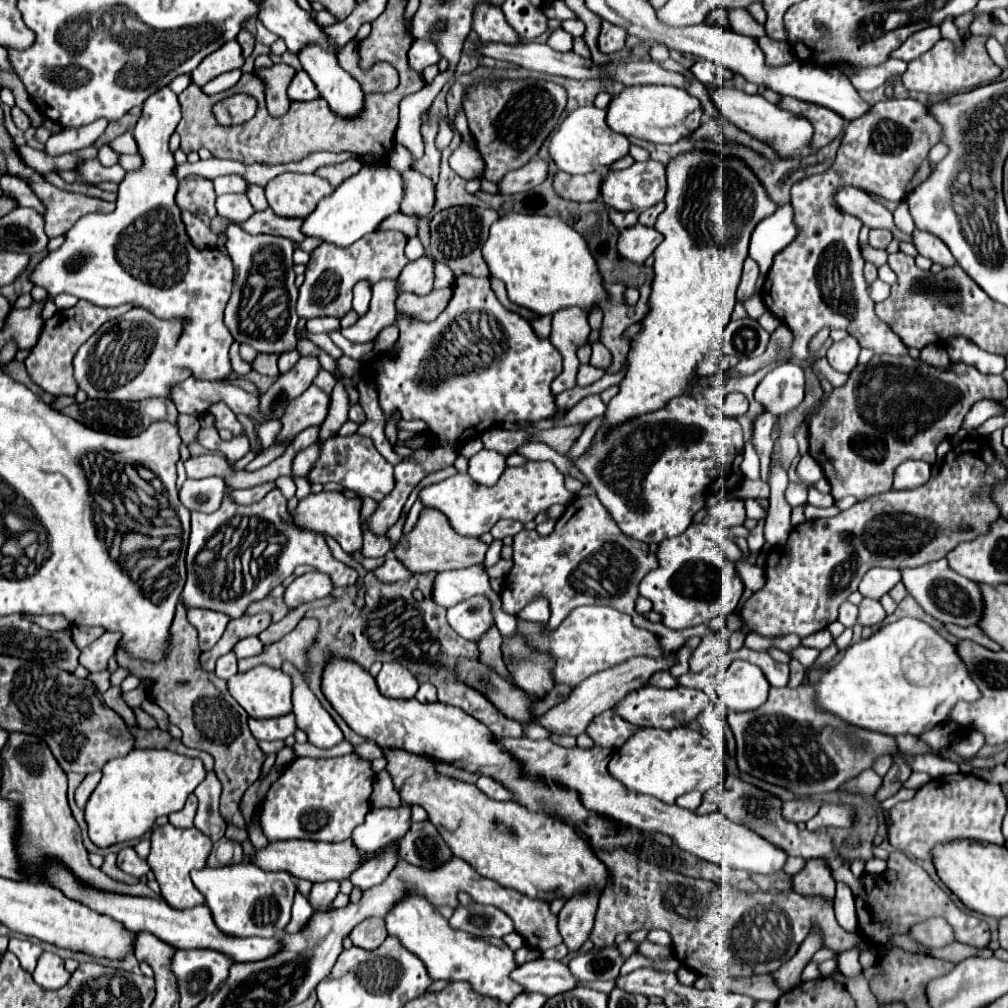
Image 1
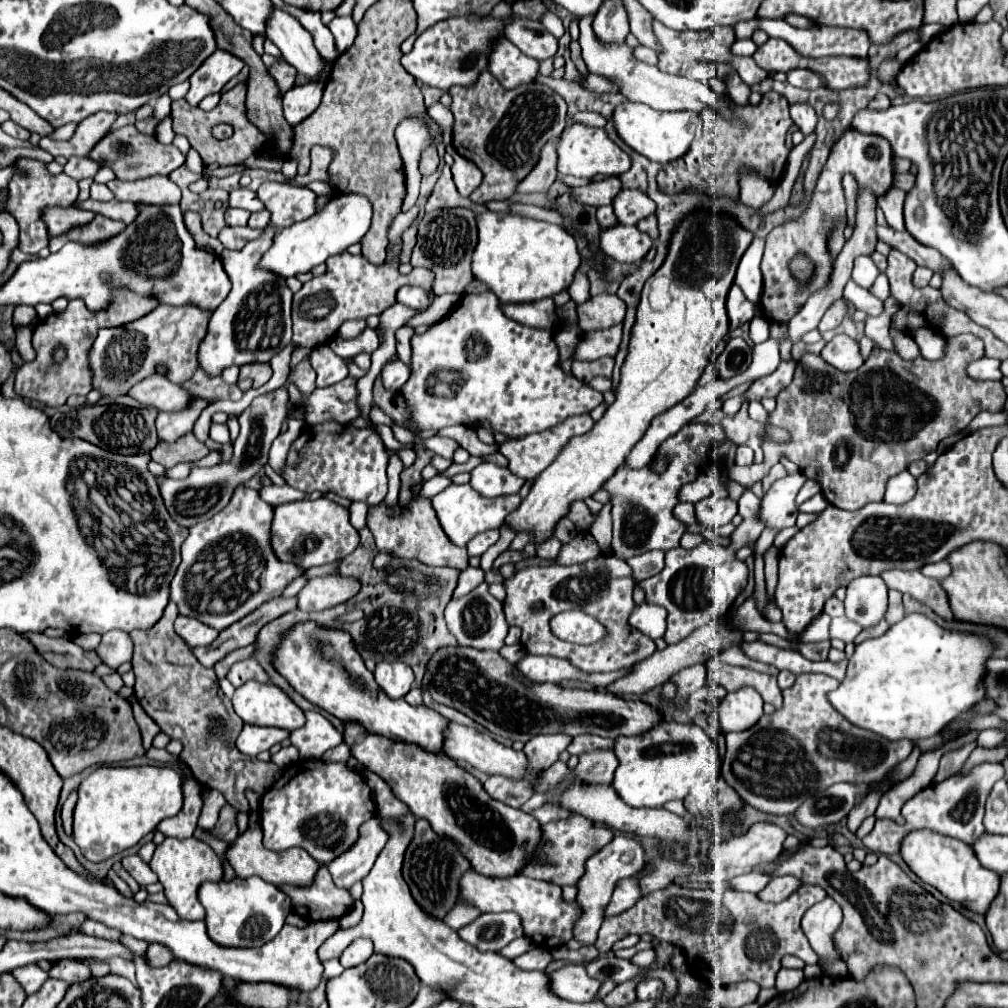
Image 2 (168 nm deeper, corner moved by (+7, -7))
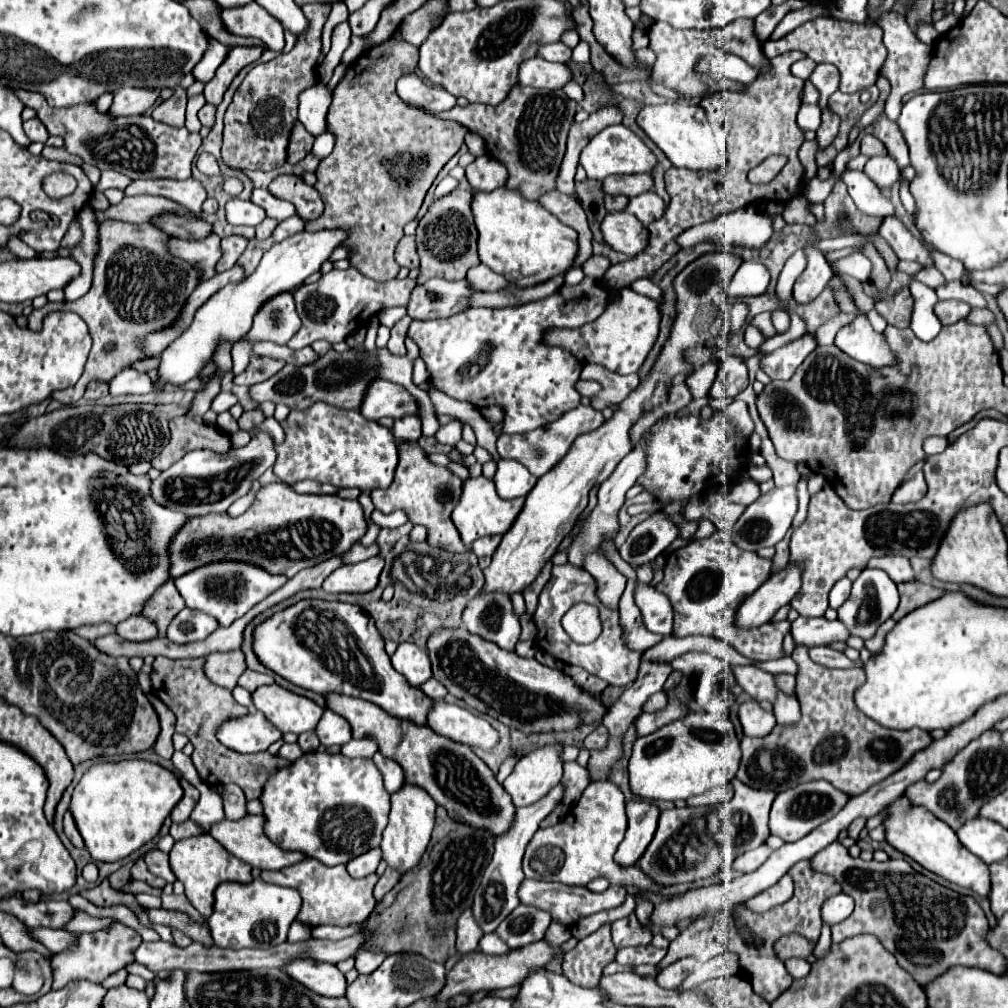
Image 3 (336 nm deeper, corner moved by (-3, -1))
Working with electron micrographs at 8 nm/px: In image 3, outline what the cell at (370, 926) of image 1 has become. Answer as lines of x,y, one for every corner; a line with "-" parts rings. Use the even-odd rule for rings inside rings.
362,949
358,951
356,955
356,969
358,973
372,973
384,959
386,959
388,953
382,953
382,951
368,951
368,949

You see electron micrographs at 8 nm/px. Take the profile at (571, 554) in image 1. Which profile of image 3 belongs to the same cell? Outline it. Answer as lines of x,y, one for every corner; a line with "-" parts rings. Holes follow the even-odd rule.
554,565
552,567
552,577
550,581
544,585
540,597
538,597
538,607
536,607
536,613
534,613
534,623
536,623
536,645
546,651
546,653
552,653
552,657
556,657
558,661
566,663
566,665
578,665
582,669
586,669
588,673
608,681
610,685
628,685
636,679
636,673
638,673
638,663
640,663
640,657
642,653
640,651
632,651
626,641
624,641
624,627
620,623
620,611
618,609
610,609
606,607
600,599
598,599
598,585
596,585
596,579
582,567
576,567
576,565
-
574,603
592,603
592,605
598,605
600,607
600,617
602,617
602,625
604,625
604,631
602,635
590,643
590,645
580,645
580,643
574,643
570,641
570,637
566,635
566,631
562,629
560,625
560,619
562,615
574,605

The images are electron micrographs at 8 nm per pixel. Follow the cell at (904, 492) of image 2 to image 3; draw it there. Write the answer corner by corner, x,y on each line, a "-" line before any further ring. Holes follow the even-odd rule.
918,471
912,479
904,481
892,495
892,501
894,503
912,503
912,501
918,501
920,497
924,497
926,493
926,479
924,479
924,473

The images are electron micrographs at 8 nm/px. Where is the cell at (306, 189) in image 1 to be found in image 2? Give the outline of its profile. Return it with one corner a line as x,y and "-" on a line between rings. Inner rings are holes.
266,181
258,189
258,199
272,213
270,223
278,229
308,219
316,211
316,193
312,193
308,187
298,187
294,183

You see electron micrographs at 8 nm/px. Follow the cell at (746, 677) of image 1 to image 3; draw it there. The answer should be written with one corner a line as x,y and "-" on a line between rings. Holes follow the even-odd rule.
750,699
750,701
744,701
738,709
738,719
742,723
742,729
744,729
744,735
748,737
764,737
768,735
768,731
774,729
776,725
776,717
774,713
768,713
764,711
758,701

